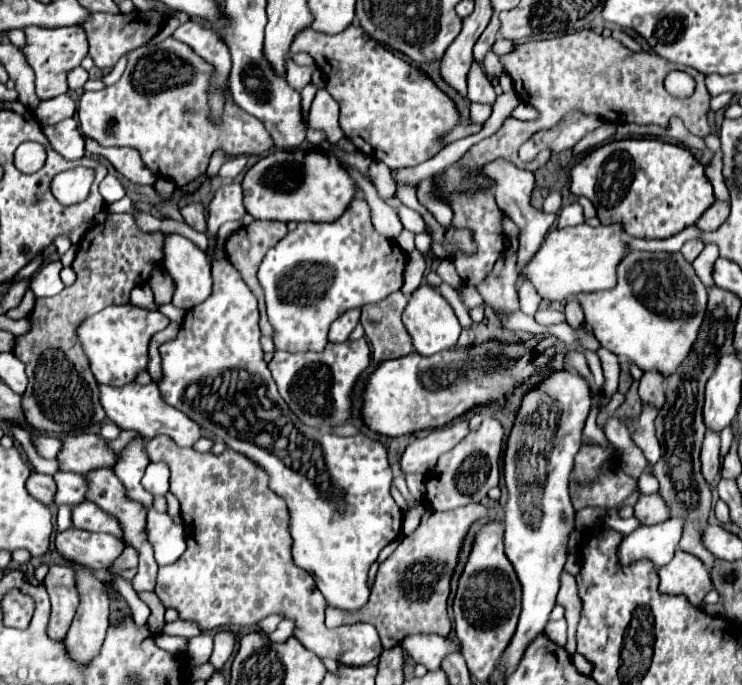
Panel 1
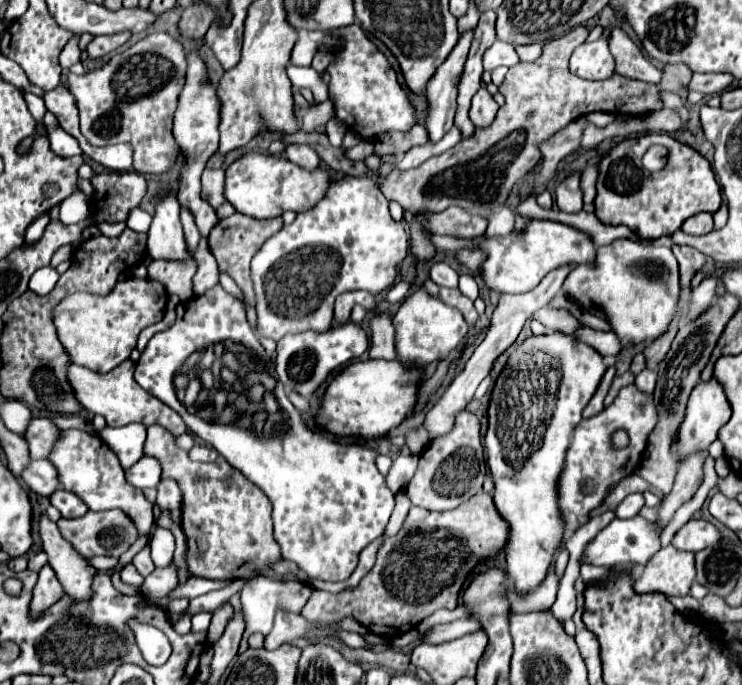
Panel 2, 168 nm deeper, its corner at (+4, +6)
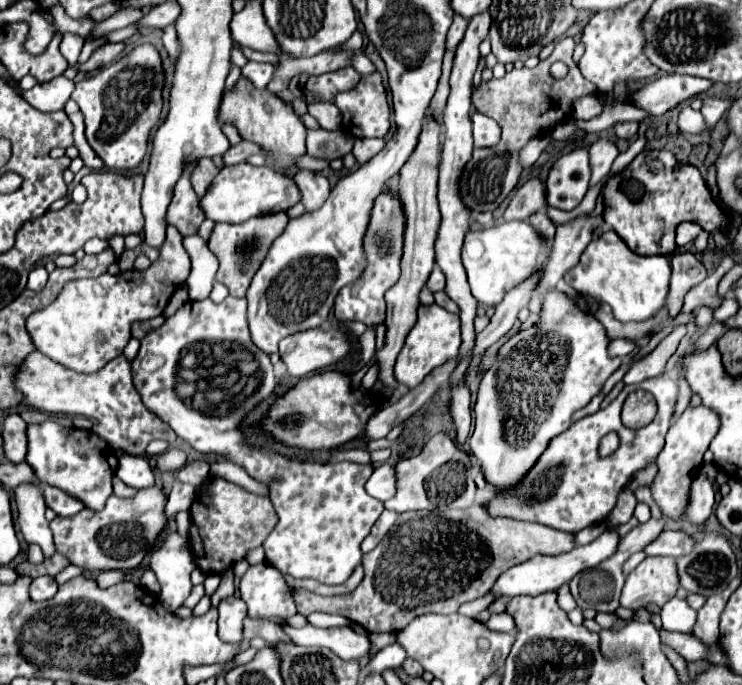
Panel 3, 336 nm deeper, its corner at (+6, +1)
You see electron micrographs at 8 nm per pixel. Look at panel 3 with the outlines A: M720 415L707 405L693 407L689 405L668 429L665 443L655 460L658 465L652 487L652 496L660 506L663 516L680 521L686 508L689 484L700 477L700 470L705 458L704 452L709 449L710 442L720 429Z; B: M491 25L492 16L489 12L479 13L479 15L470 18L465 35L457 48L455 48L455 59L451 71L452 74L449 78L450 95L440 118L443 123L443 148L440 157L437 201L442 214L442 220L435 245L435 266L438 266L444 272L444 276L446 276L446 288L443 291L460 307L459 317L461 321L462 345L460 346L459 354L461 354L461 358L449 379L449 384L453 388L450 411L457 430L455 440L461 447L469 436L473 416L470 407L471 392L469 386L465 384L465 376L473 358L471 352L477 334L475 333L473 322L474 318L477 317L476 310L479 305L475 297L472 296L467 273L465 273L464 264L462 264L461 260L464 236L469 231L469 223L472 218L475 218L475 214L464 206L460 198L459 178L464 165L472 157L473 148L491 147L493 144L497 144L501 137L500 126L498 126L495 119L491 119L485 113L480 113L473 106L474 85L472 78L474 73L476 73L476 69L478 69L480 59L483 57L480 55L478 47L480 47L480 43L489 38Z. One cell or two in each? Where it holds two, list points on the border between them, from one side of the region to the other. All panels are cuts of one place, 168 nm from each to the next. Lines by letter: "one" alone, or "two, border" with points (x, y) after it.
A: one
B: two, border (474, 109), (470, 113), (473, 147)

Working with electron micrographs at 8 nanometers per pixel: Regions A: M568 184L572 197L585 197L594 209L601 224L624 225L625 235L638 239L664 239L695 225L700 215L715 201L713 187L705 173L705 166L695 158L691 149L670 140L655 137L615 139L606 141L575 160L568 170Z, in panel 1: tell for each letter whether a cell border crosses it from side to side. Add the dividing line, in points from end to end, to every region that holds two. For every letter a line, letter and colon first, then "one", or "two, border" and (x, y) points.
A: one

